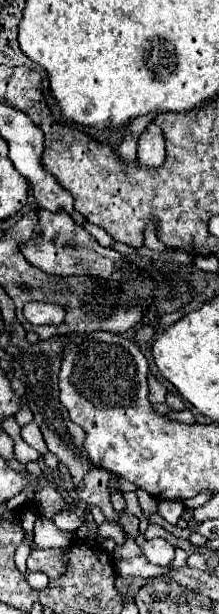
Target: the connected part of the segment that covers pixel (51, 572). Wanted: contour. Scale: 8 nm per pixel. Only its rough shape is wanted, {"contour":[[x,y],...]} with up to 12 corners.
{"contour":[[33,548],[31,572],[49,580],[65,572],[63,550]]}

